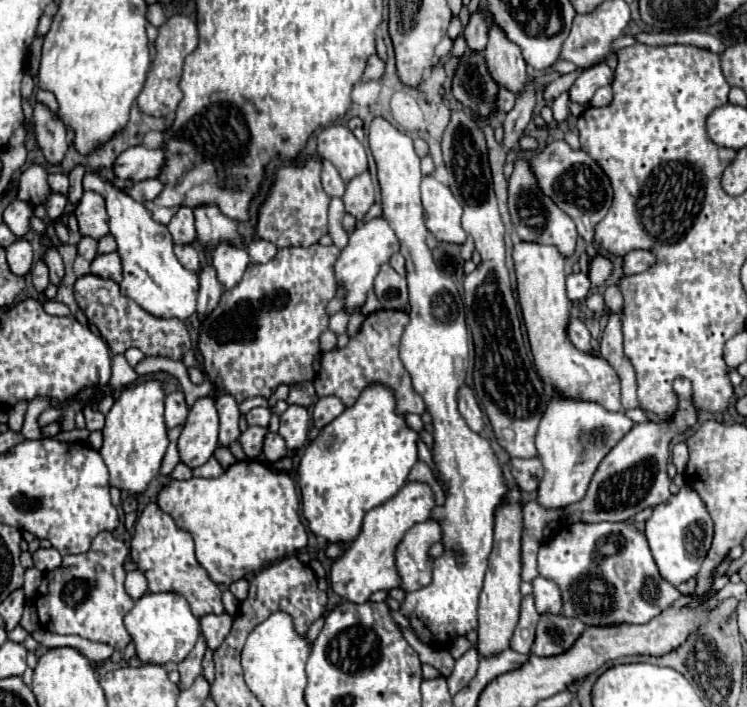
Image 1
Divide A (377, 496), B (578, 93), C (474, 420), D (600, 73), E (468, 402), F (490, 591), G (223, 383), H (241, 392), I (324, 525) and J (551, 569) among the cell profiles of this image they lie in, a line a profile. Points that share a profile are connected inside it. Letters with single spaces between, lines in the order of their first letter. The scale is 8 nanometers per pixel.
A I
B D
C E
F
G H
J

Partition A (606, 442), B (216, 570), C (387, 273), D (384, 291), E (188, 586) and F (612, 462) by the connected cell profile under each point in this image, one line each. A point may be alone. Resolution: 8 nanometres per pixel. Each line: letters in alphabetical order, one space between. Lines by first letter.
A
B
C D
E
F

